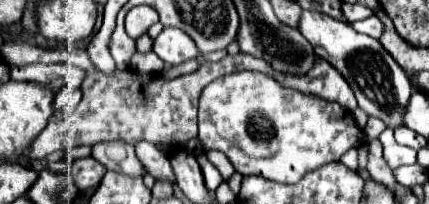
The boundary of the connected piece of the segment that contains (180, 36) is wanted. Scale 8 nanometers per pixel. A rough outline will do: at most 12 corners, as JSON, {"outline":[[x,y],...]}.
{"outline":[[163,28],[153,52],[167,66],[201,56],[179,28]]}

